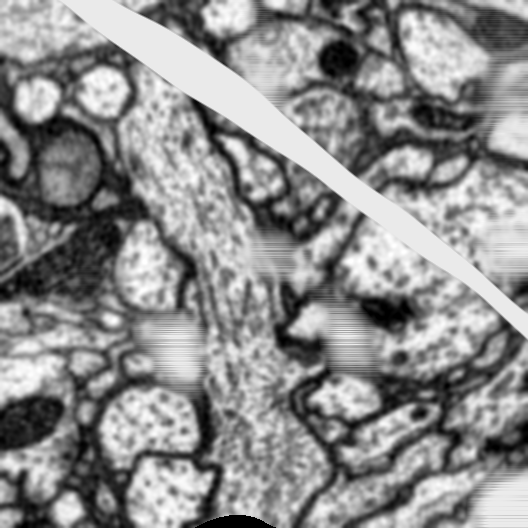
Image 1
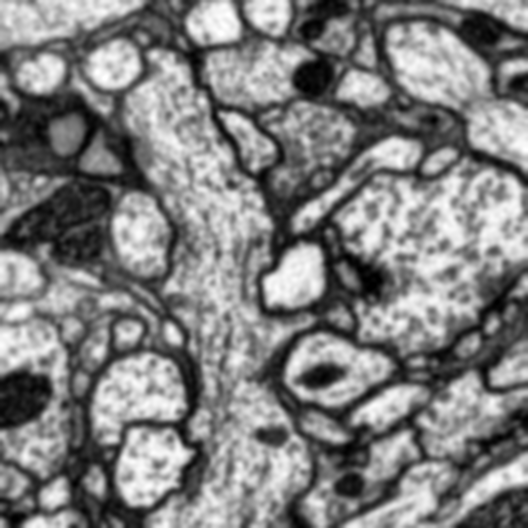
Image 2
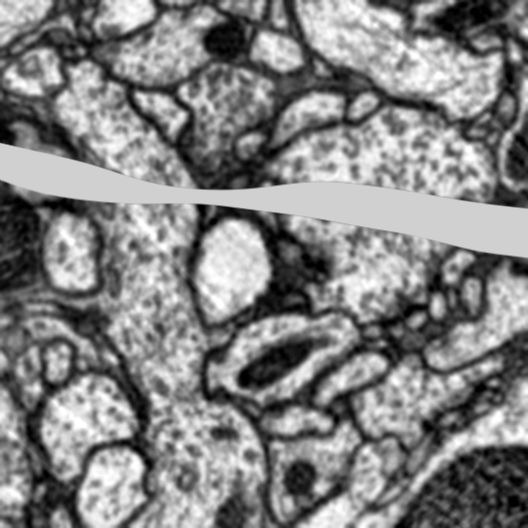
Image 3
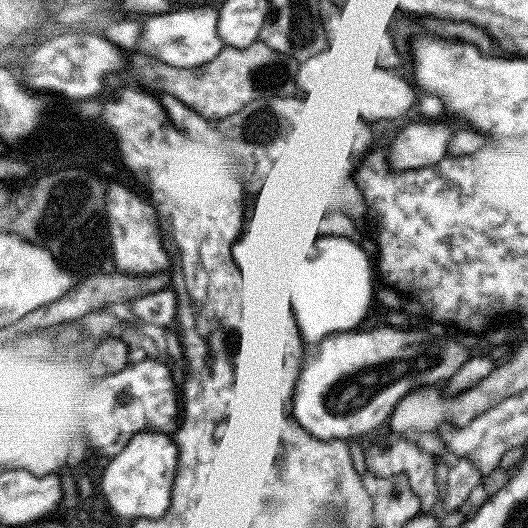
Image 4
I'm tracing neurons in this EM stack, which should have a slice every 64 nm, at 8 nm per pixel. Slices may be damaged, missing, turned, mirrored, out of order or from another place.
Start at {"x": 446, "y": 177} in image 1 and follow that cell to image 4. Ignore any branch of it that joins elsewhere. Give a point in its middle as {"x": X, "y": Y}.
{"x": 468, "y": 142}

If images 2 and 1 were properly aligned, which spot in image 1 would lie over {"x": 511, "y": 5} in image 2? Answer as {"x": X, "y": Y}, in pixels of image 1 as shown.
{"x": 524, "y": 3}

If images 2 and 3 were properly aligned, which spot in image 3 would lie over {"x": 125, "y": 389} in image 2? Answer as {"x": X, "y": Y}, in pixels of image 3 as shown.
{"x": 72, "y": 419}

